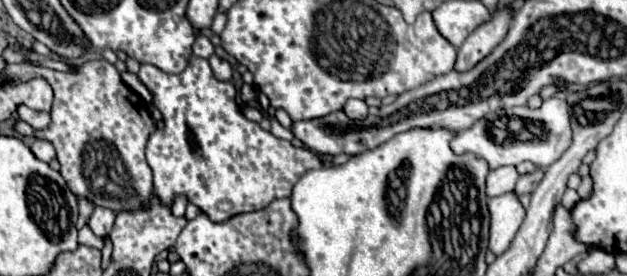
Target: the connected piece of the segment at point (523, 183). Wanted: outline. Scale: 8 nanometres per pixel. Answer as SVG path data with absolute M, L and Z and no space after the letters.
M538 167L534 173L528 173L528 175L520 175L520 177L518 177L518 183L516 183L516 187L514 187L516 195L532 193L532 191L538 187L538 183L542 181L542 177L544 177L544 171L542 171L540 167Z

